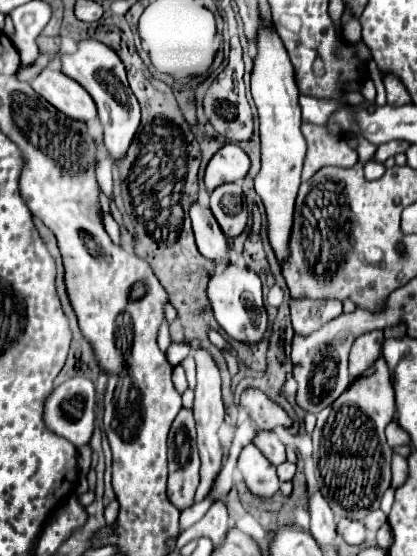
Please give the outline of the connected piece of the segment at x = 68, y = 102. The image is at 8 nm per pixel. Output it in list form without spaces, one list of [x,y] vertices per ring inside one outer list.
[[[44,68],[42,74],[32,82],[32,88],[62,114],[72,116],[72,120],[90,122],[98,116],[92,96],[60,70]]]

